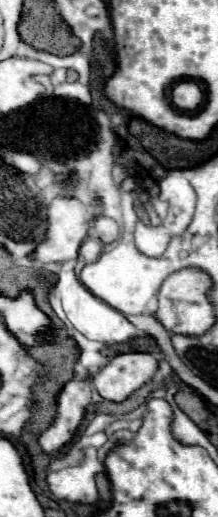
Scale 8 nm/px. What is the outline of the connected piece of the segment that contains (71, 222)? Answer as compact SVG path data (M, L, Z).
M55 198L47 208L45 240L29 254L29 260L49 264L77 258L77 250L87 236L89 210L77 198Z

